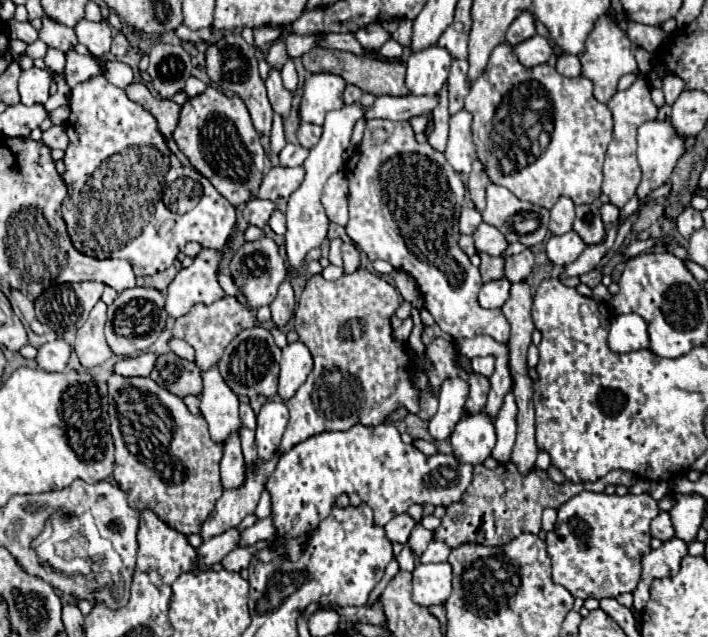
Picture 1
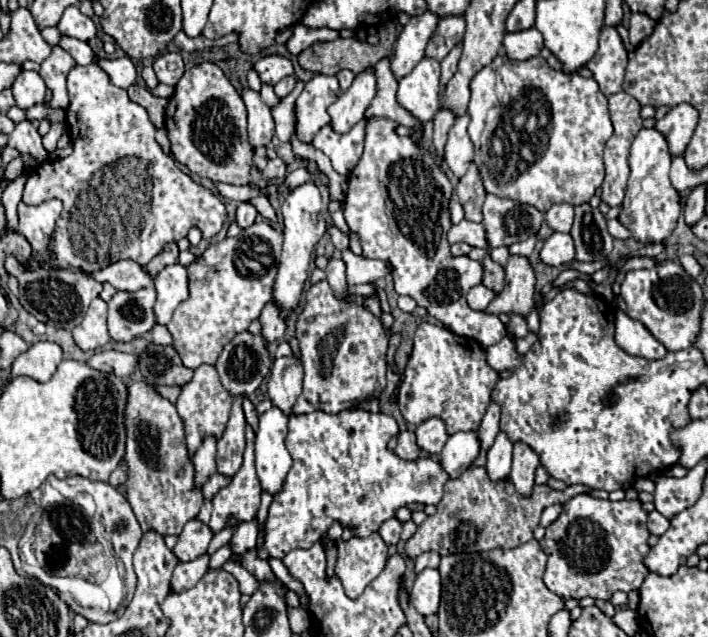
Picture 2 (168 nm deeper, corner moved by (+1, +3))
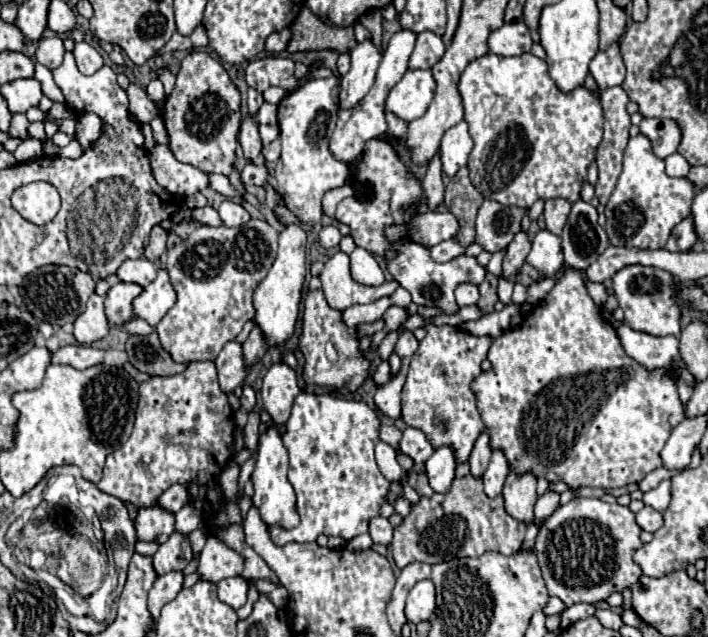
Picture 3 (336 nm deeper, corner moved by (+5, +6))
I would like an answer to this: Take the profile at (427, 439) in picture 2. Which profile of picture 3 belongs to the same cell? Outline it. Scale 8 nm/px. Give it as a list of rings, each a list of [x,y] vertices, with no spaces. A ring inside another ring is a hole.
[[[406,428],[402,432],[400,444],[398,444],[398,452],[410,456],[420,466],[420,464],[426,462],[426,458],[430,458],[430,454],[434,452],[434,448],[426,442],[426,436],[422,434],[422,430]]]

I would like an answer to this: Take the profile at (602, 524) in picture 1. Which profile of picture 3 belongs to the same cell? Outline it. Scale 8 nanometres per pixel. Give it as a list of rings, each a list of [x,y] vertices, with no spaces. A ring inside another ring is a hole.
[[[574,498],[560,506],[540,528],[534,546],[550,596],[560,598],[566,606],[578,602],[596,604],[612,592],[622,592],[638,582],[642,570],[632,556],[642,546],[640,532],[634,512],[620,504],[606,504],[598,498]]]

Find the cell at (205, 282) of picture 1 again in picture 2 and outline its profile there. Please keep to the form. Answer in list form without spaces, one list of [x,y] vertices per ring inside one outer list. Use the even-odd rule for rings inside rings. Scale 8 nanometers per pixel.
[[[170,265],[154,277],[158,301],[154,305],[156,321],[162,325],[170,323],[174,309],[188,299],[188,269],[182,265]]]

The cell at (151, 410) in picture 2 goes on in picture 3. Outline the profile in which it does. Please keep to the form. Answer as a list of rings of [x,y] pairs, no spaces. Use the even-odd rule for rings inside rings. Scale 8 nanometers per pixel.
[[[154,504],[146,510],[138,510],[138,518],[136,518],[134,526],[136,526],[138,540],[164,544],[170,538],[170,534],[174,532],[174,514],[162,510],[158,504]]]

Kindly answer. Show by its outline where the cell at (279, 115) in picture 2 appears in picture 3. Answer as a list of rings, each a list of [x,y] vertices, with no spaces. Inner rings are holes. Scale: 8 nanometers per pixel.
[[[278,140],[270,142],[270,146],[264,146],[262,154],[264,154],[266,162],[274,162],[274,164],[276,164],[278,158],[280,158],[280,142],[278,142]]]

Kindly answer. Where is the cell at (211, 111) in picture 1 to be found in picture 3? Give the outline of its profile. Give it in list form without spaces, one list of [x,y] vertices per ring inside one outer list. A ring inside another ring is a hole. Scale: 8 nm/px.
[[[190,52],[176,74],[176,84],[164,104],[164,122],[176,160],[202,172],[228,176],[234,166],[236,134],[240,128],[240,90],[218,60],[206,52]]]

